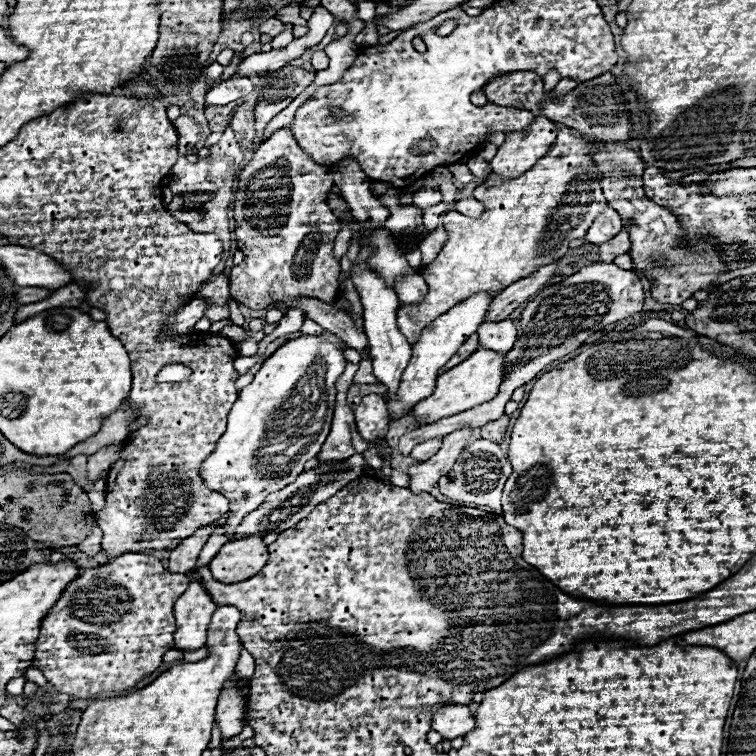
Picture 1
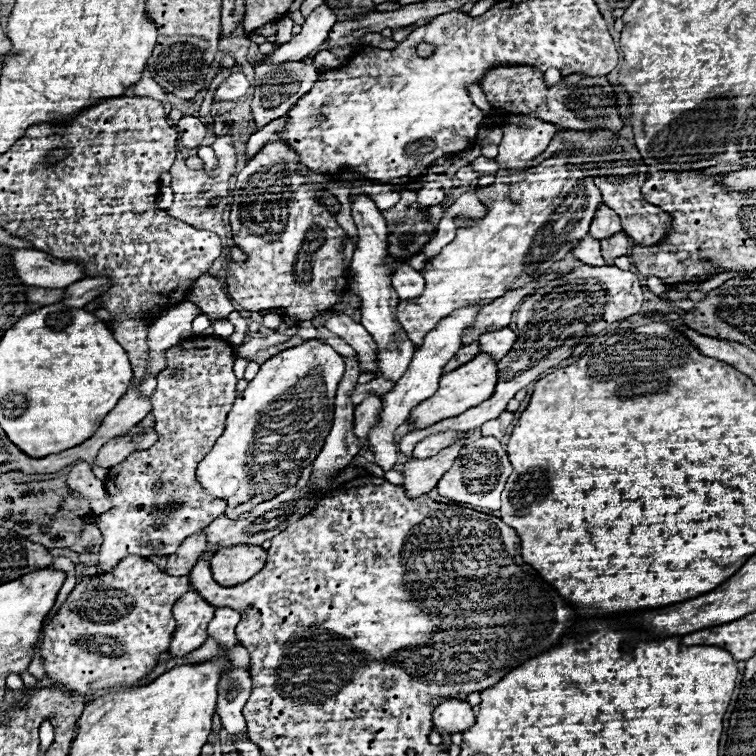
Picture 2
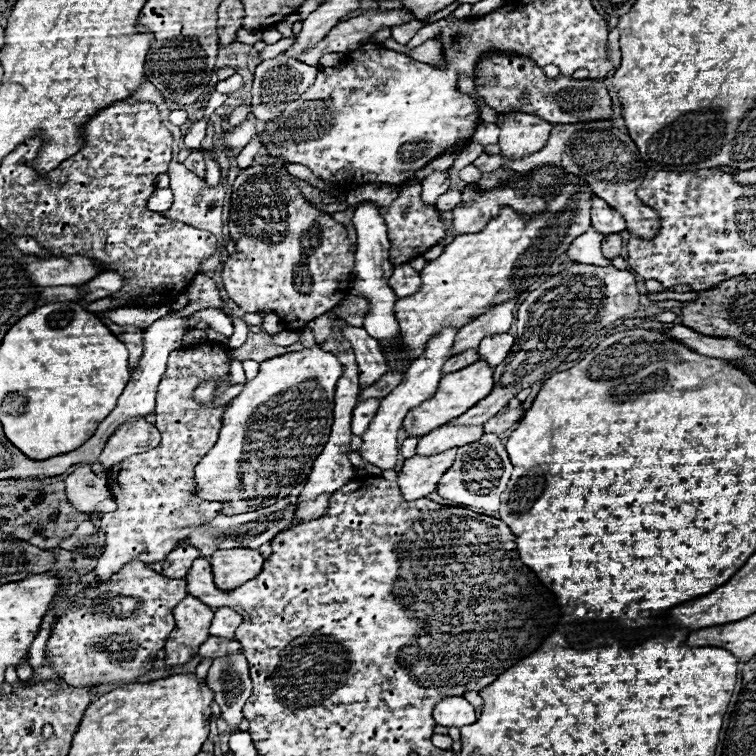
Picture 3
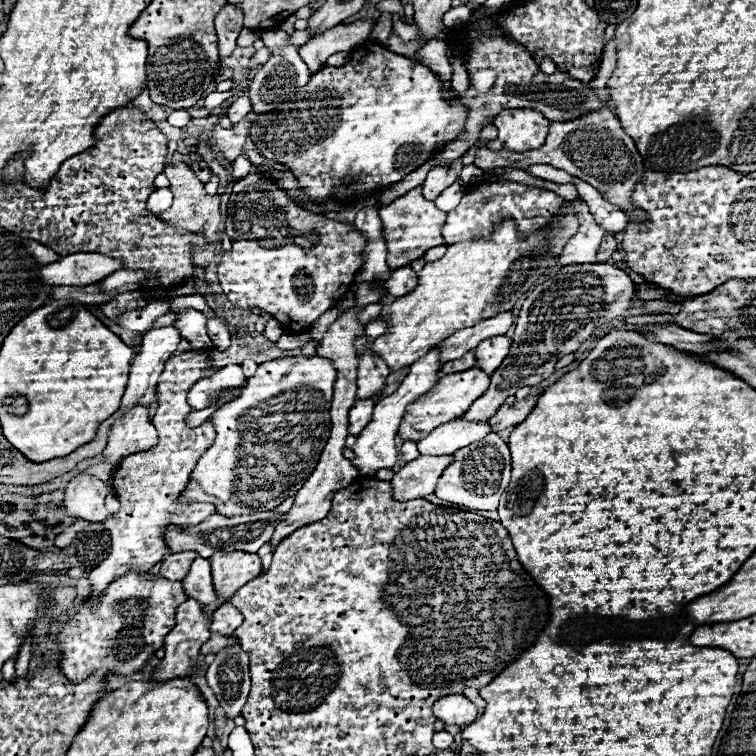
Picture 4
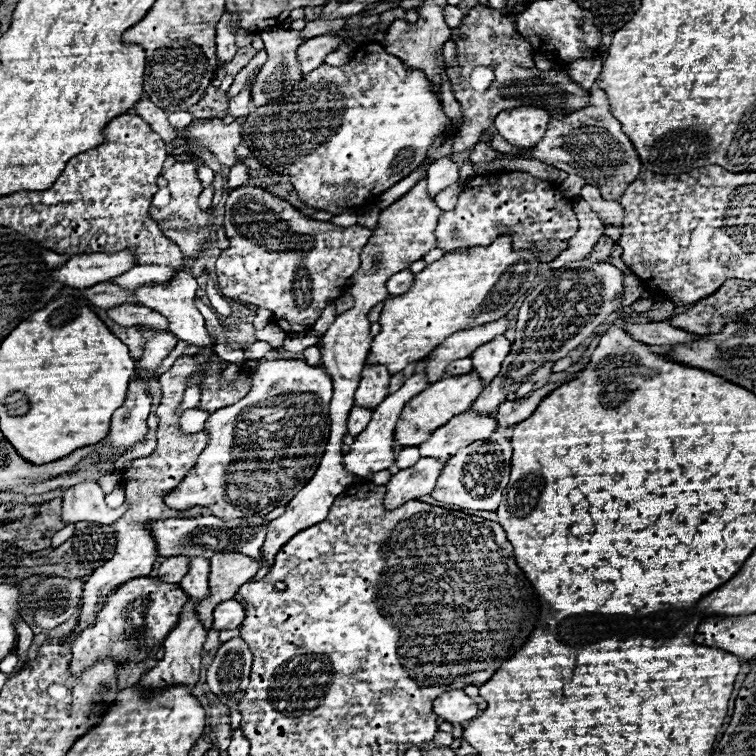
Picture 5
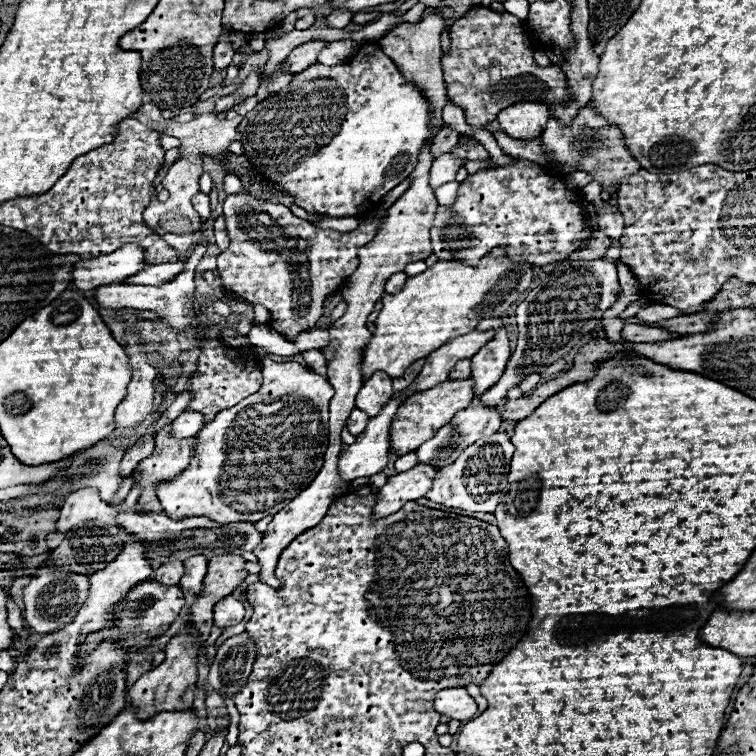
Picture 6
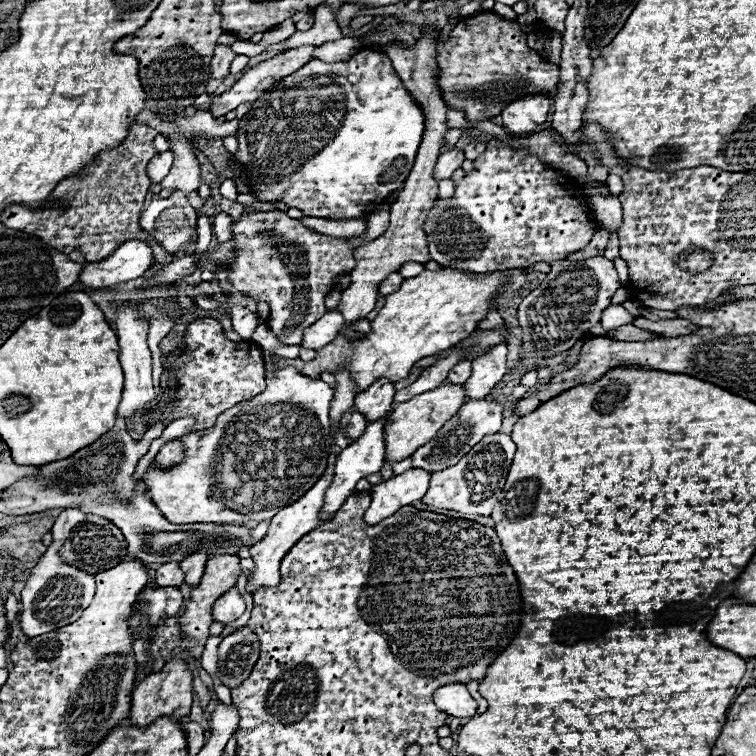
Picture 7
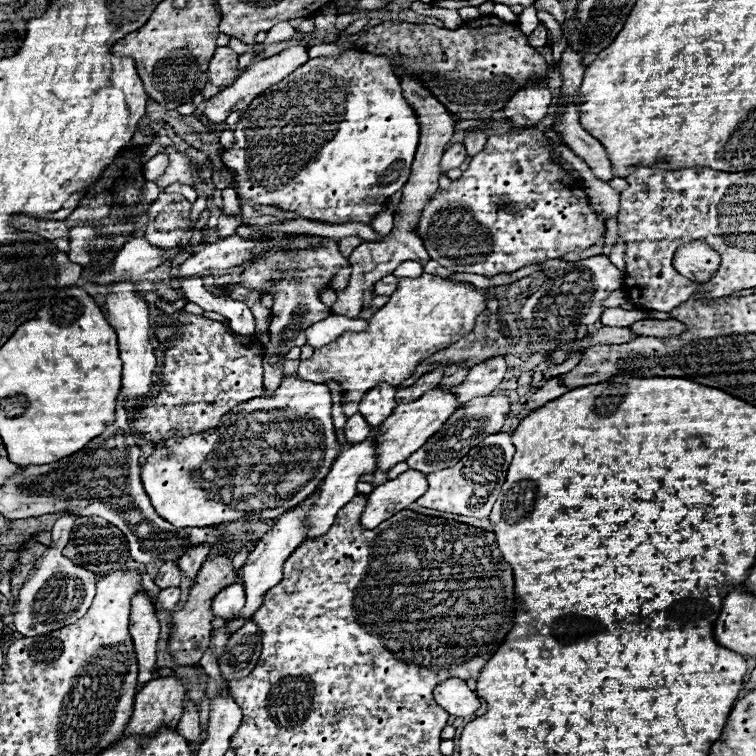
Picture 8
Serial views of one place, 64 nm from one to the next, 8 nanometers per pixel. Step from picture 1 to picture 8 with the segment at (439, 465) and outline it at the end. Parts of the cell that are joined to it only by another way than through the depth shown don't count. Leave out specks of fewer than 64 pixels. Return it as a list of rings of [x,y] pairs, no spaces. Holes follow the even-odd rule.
[[[406,470],[398,478],[388,480],[372,490],[368,496],[368,506],[360,516],[360,524],[366,530],[374,530],[378,524],[416,502],[424,490],[428,490],[426,476],[416,470]]]

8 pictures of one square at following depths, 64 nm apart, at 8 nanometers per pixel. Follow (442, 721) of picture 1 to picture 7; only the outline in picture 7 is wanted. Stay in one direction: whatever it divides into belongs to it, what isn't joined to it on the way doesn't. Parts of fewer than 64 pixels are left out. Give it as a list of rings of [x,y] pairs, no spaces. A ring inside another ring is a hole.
[[[460,682],[440,686],[434,692],[434,702],[442,712],[454,718],[474,718],[478,708],[476,700],[466,690],[466,684],[460,684]]]

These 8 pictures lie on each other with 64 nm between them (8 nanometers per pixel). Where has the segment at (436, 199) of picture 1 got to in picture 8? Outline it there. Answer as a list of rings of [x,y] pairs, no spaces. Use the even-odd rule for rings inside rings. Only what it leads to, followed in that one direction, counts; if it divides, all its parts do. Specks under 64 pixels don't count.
[[[452,144],[446,152],[444,152],[444,156],[442,156],[442,162],[440,162],[440,166],[442,166],[442,174],[446,174],[450,168],[458,168],[462,162],[466,160],[466,148],[464,148],[464,144]]]

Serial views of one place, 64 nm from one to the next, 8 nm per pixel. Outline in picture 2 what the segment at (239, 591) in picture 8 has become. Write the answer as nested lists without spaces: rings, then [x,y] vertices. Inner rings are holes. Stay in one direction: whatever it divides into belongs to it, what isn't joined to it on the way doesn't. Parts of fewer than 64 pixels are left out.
[[[216,608],[216,614],[208,626],[208,634],[224,648],[232,648],[234,644],[238,644],[234,628],[240,622],[240,614],[232,608]]]

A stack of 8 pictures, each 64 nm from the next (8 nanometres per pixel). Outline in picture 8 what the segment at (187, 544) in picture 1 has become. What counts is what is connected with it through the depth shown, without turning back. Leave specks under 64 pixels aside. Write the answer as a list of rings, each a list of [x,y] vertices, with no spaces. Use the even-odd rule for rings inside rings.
[[[164,562],[154,582],[158,588],[170,588],[170,586],[178,586],[180,578],[182,578],[182,572],[178,570],[178,566],[174,562]]]

